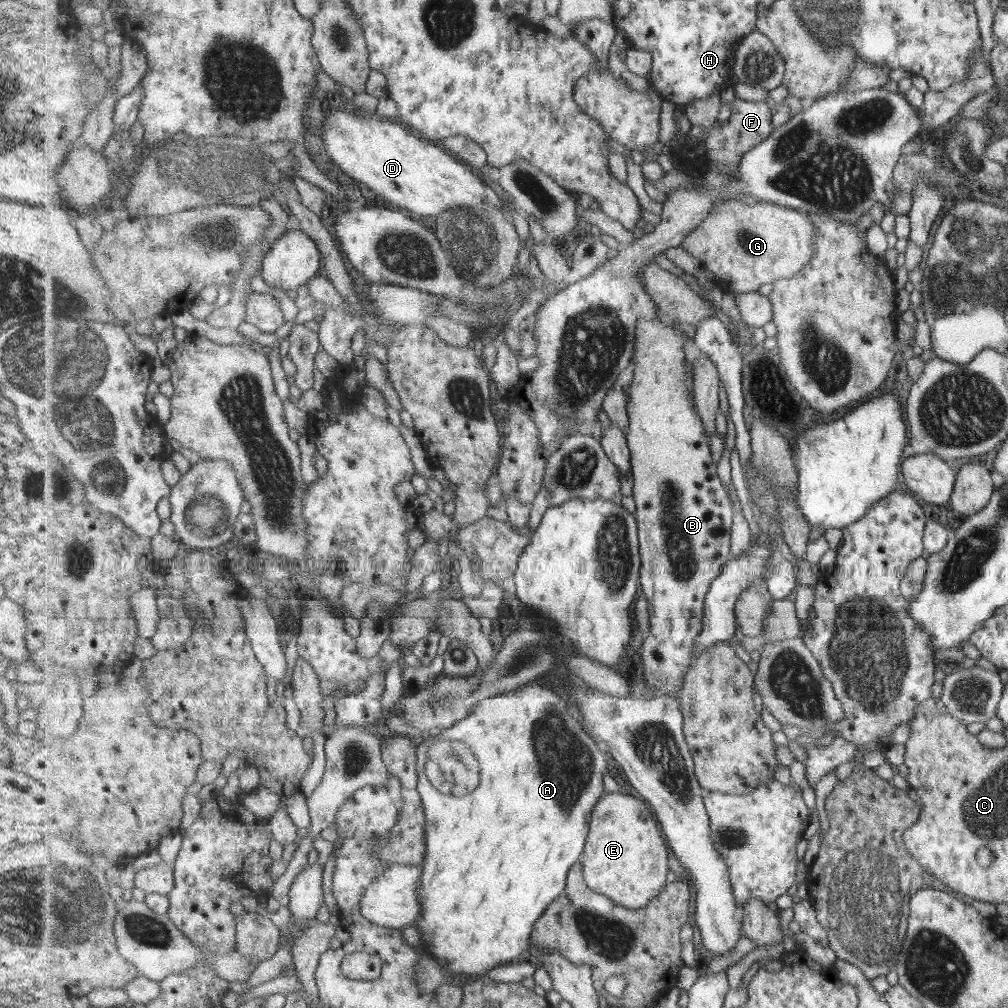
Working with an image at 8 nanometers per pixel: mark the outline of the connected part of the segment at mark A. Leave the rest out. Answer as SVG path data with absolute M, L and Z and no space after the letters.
M527 684L517 688L514 692L503 695L496 695L492 698L480 701L475 704L471 716L460 719L440 733L441 738L449 740L463 740L473 754L477 756L481 767L481 780L479 786L465 794L465 796L447 795L440 791L434 784L431 784L425 772L425 760L429 748L419 747L418 750L418 774L419 774L419 792L425 806L426 813L426 836L427 853L423 862L423 873L421 873L421 883L419 883L419 896L421 896L421 912L423 918L416 922L415 926L422 933L426 950L431 956L435 956L439 965L448 969L452 977L461 977L462 985L473 982L481 978L489 971L495 971L497 968L513 963L513 960L521 958L523 952L530 951L532 933L535 930L535 922L543 916L543 912L550 907L555 899L565 891L567 876L571 866L581 858L583 848L587 846L591 820L591 812L597 804L597 800L606 794L605 773L607 773L607 758L609 754L595 743L595 740L585 732L585 727L581 725L581 718L574 712L569 700L561 698L555 690L545 688L539 684Z

